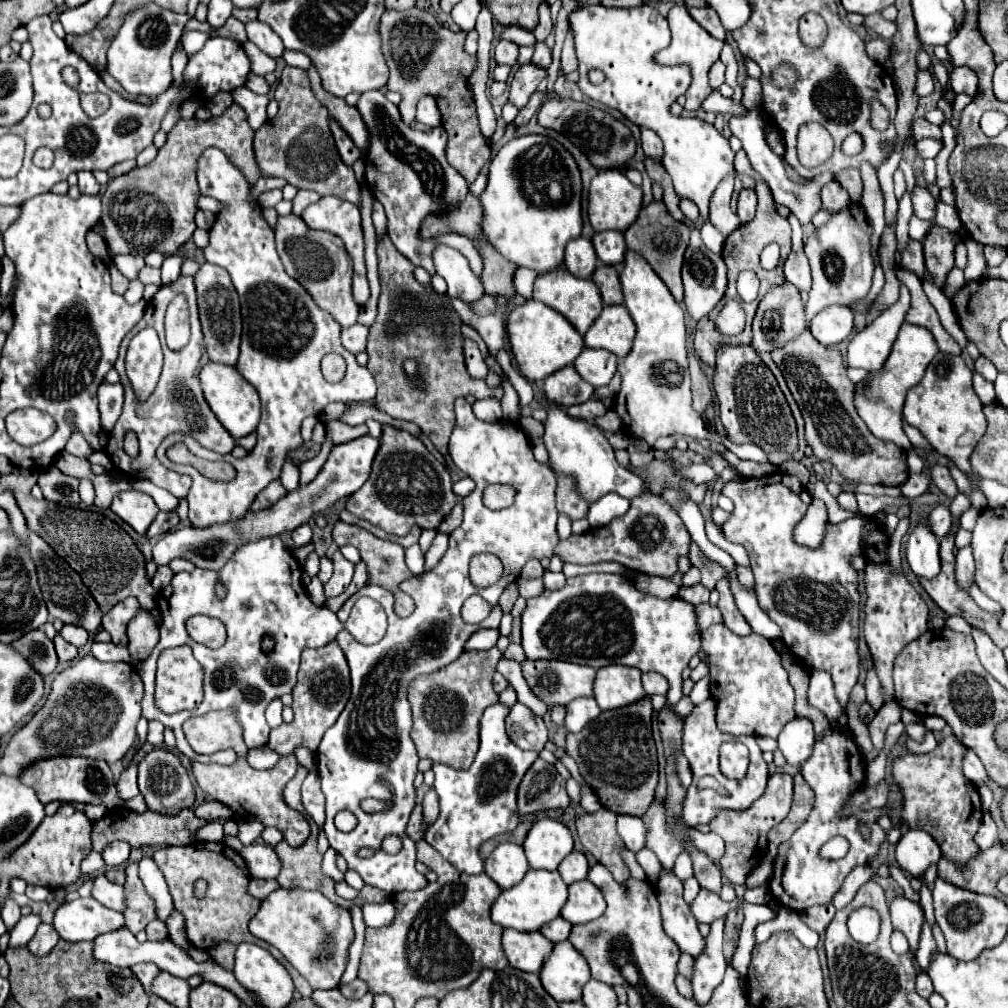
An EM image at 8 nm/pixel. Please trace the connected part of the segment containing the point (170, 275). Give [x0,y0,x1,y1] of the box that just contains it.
[161,254,185,285]

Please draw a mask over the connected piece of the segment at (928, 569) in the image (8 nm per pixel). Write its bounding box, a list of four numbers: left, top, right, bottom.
[907,515,939,579]

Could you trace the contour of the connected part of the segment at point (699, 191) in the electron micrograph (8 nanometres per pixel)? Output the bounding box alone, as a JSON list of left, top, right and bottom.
[569,5,733,219]

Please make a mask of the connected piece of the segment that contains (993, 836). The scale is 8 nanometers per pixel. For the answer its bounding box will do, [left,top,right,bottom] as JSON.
[975,811,997,849]

